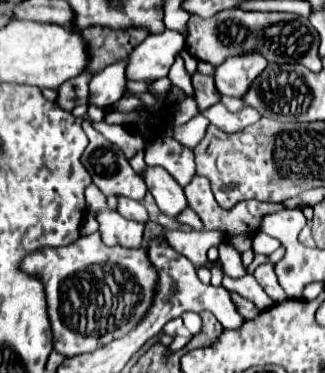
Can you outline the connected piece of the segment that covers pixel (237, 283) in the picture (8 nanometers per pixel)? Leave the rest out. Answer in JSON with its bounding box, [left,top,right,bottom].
[222,274,274,310]

